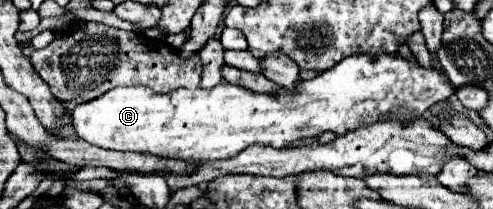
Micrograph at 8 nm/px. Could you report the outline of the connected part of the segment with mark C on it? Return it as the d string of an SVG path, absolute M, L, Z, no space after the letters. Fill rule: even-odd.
M352 55L318 77L302 81L300 91L294 93L284 91L284 95L260 95L230 83L222 83L214 89L176 89L170 93L154 93L148 87L130 85L116 87L92 101L76 105L70 115L78 137L102 149L140 151L184 161L212 161L236 157L250 145L270 145L280 149L296 139L316 137L324 131L342 135L352 127L364 127L368 123L380 121L380 115L396 115L396 111L416 111L416 115L422 115L430 105L448 99L454 91L456 89L442 73L436 69L424 69L418 63L408 63L400 55L378 59L368 55Z

